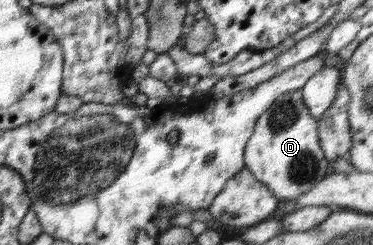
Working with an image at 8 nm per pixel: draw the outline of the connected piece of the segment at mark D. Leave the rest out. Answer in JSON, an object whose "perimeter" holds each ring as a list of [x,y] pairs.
{"perimeter":[[[302,89],[288,91],[256,122],[255,132],[247,142],[246,168],[260,182],[271,187],[272,193],[288,201],[314,188],[328,174],[328,160],[320,150],[318,120],[312,117],[304,102]]]}

